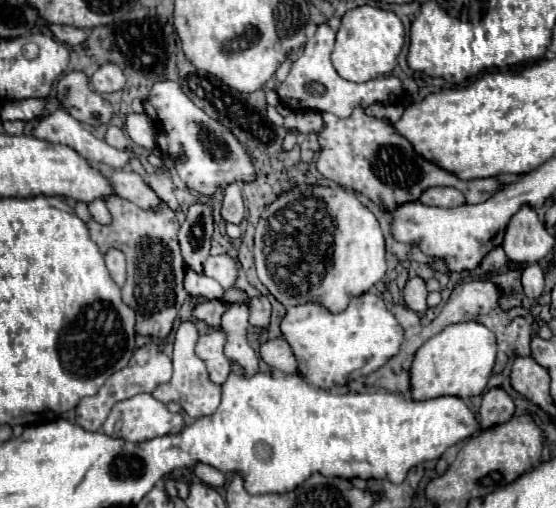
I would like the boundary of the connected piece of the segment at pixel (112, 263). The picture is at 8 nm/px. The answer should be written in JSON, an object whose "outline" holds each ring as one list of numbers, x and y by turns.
{"outline":[[110,247,106,251,106,267,108,267,112,279,118,285,124,285,124,281,126,281,126,255,120,249]]}

